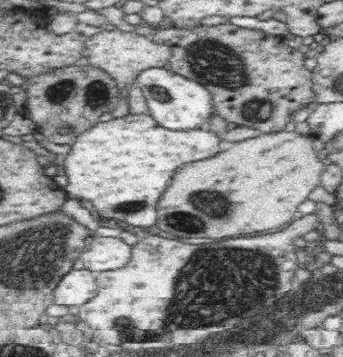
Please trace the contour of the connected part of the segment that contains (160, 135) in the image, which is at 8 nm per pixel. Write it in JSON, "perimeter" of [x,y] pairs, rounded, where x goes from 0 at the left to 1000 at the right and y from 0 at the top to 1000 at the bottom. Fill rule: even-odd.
{"perimeter":[[[434,317],[370,319],[353,333],[324,333],[312,345],[286,345],[236,373],[207,406],[187,445],[187,479],[198,515],[184,527],[201,555],[265,563],[277,585],[353,585],[364,574],[434,574],[458,580],[469,546],[481,541],[499,496],[534,457],[615,440],[644,423],[644,387],[627,378],[621,359],[557,359],[551,367],[499,367],[469,356],[440,333]]]}

